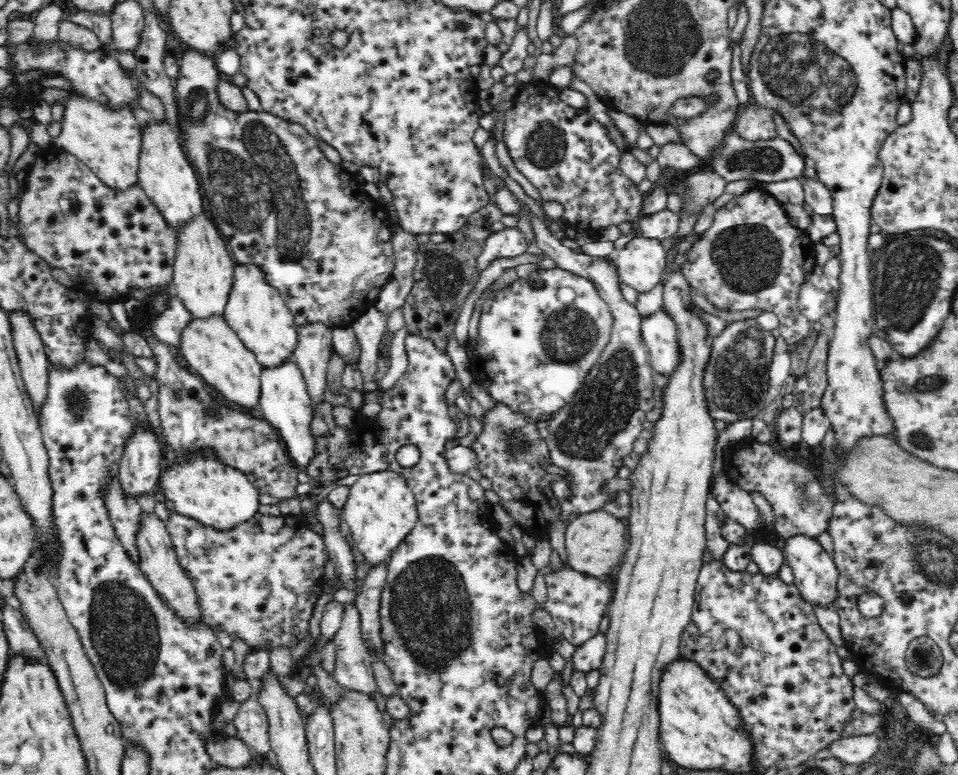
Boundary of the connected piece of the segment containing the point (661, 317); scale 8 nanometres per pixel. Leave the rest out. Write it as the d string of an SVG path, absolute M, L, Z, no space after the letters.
M656 311L656 314L643 318L641 329L653 372L673 375L679 370L684 352L678 323L670 315Z

